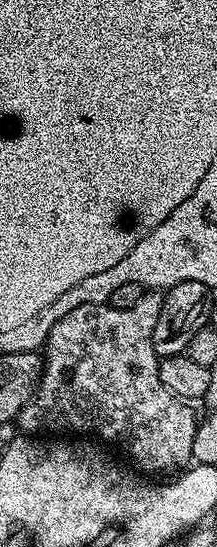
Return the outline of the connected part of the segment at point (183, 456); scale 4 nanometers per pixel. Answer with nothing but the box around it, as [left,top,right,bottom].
[17,289,199,472]

